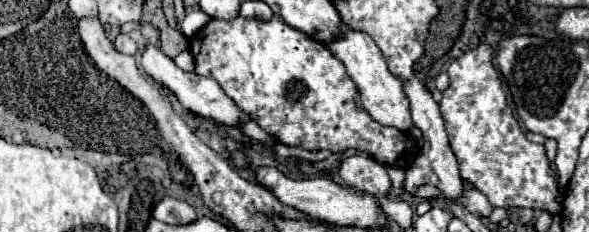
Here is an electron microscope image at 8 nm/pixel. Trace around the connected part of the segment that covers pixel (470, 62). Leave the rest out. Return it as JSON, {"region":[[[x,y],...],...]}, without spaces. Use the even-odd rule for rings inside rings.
{"region":[[[479,44],[471,52],[453,60],[447,68],[451,84],[443,92],[441,116],[449,134],[451,150],[457,156],[461,178],[483,192],[493,206],[533,208],[559,214],[555,200],[559,186],[543,144],[529,142],[515,120],[499,74],[491,62],[491,46]]]}

